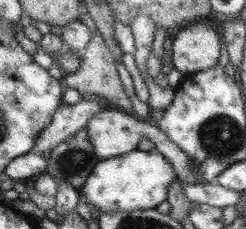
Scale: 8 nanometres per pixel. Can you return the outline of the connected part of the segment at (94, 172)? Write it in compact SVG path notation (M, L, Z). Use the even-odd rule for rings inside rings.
M130 150L126 154L98 161L84 180L83 194L88 208L96 207L100 213L130 212L154 209L167 200L168 184L176 178L173 166L155 150Z

